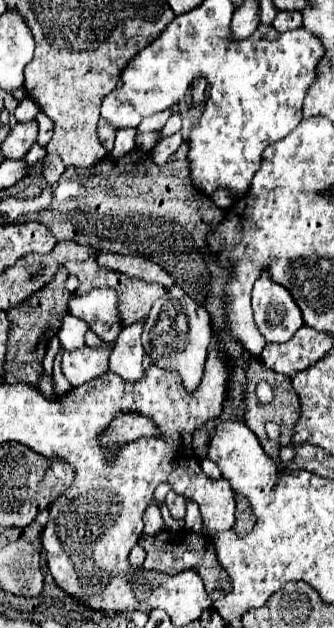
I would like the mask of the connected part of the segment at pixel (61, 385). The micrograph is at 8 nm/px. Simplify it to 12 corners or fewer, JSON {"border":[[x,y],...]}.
{"border":[[63,348],[55,357],[53,376],[55,395],[63,396],[72,389],[62,375],[60,363]]}

